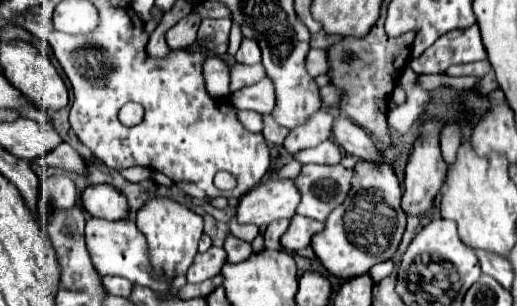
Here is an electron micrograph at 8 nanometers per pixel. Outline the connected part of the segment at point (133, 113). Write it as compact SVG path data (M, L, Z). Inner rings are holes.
M129 102L120 109L118 118L128 127L137 125L144 118L144 108L140 104Z

